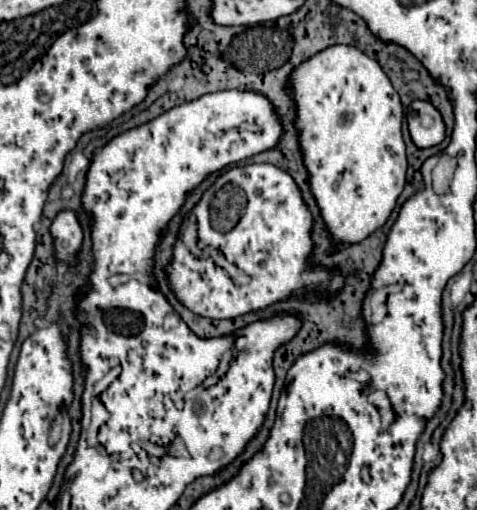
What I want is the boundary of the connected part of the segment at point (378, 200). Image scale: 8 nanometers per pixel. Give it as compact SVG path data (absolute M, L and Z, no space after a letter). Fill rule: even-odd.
M330 46L322 52L318 52L314 58L310 58L310 62L302 62L302 66L298 66L298 70L294 70L294 98L296 98L296 106L298 106L298 130L300 130L300 148L304 154L304 164L310 172L310 188L312 194L316 196L316 202L320 206L322 218L330 230L330 234L334 236L334 240L338 242L360 242L366 236L370 236L374 230L378 230L380 226L384 226L384 222L388 220L390 212L396 206L396 200L404 188L406 182L406 146L402 140L402 104L398 98L398 92L392 88L388 76L382 72L380 64L372 58L368 58L364 52L360 52L354 46Z

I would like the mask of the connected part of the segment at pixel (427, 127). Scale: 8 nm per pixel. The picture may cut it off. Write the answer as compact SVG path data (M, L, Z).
M415 100L406 114L408 130L418 148L432 148L444 142L446 124L442 114L430 102Z

